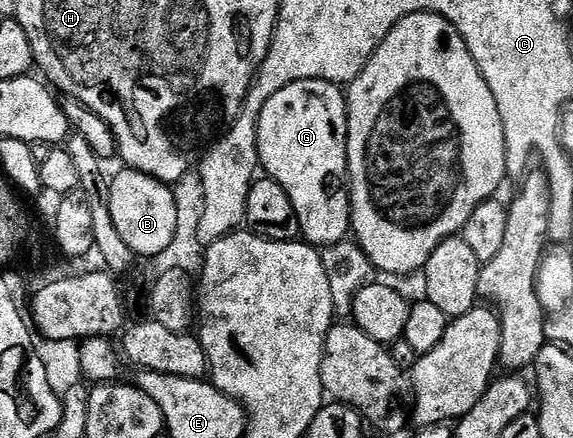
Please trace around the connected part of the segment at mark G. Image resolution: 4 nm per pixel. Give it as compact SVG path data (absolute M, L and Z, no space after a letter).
M318 79L290 83L278 95L270 95L260 112L256 134L263 172L290 195L294 215L298 215L300 237L313 247L345 240L352 228L352 194L348 192L348 102L341 86Z

